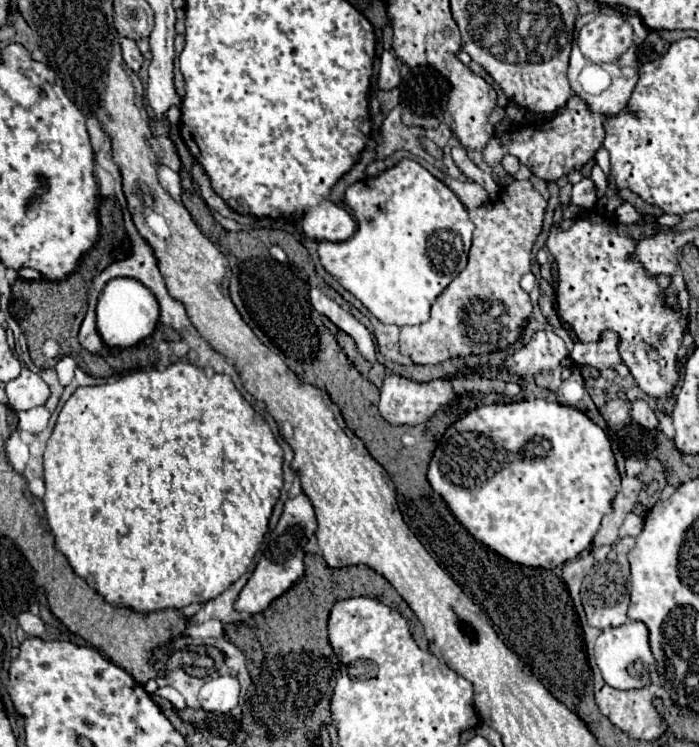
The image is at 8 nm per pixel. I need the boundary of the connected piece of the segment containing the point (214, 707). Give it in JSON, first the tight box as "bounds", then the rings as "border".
{"bounds":[199,676,239,712],"border":[[[219,676],[199,690],[199,706],[207,712],[229,712],[237,706],[239,698],[239,682],[233,676]]]}

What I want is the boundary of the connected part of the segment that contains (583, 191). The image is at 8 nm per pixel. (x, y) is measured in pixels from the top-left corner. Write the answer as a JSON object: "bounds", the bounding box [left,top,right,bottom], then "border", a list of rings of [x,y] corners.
{"bounds":[571,178,597,208],"border":[[[583,178],[581,182],[573,184],[571,202],[581,208],[591,208],[597,202],[597,186],[593,184],[591,178]]]}

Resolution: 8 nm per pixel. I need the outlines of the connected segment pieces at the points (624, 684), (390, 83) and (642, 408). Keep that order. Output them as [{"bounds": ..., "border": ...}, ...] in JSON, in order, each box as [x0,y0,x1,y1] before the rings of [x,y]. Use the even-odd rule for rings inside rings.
[{"bounds":[595,622,657,690],"border":[[[627,622],[617,628],[607,628],[595,642],[595,660],[603,680],[619,690],[641,688],[657,680],[657,664],[649,648],[649,630],[643,622]]]},{"bounds":[379,52,399,90],"border":[[[391,52],[381,54],[381,70],[379,70],[379,88],[381,90],[391,90],[393,86],[399,84],[399,68],[397,68],[397,58]]]},{"bounds":[633,400,657,428],"border":[[[635,400],[633,402],[633,420],[643,426],[643,428],[655,428],[657,426],[657,418],[655,418],[655,412],[649,408],[647,402],[643,400]]]}]

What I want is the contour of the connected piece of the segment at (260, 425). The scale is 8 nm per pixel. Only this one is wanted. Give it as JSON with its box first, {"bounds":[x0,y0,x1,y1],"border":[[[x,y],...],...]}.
{"bounds":[45,362,283,612],"border":[[[175,362],[163,372],[155,368],[135,370],[101,386],[77,388],[61,408],[45,450],[45,518],[57,550],[69,560],[73,572],[97,590],[107,604],[115,608],[131,608],[135,612],[157,612],[167,608],[181,610],[189,604],[217,598],[223,590],[227,590],[227,586],[231,586],[231,582],[239,580],[251,568],[253,556],[265,538],[269,516],[283,486],[281,466],[283,450],[275,442],[265,418],[251,408],[227,374],[205,376],[201,368],[187,362]]]}

